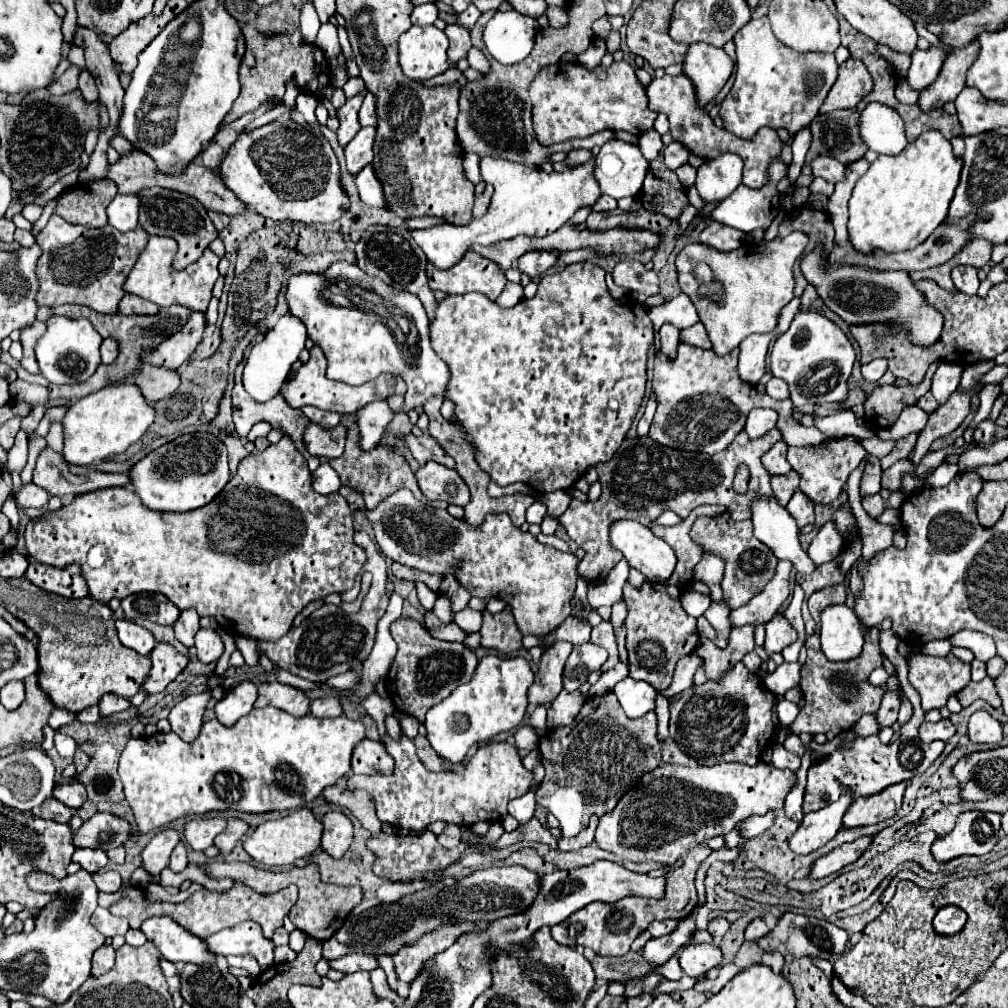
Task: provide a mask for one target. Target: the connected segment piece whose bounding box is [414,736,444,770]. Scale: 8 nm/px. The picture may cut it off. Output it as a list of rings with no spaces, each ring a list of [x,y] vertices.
[[[416,736],[416,738],[414,738],[414,742],[416,742],[418,758],[422,760],[422,764],[424,764],[428,770],[444,770],[442,760],[438,758],[436,750],[430,746],[430,742],[428,742],[428,738],[426,738],[426,736]]]

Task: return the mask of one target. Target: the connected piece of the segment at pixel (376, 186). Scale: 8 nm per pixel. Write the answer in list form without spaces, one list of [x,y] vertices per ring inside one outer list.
[[[366,166],[358,172],[356,186],[364,204],[376,206],[376,208],[388,208],[388,200],[384,198],[384,186],[372,166]]]

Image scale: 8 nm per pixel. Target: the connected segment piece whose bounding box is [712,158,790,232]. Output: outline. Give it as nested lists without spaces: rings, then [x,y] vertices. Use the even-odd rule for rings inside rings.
[[[774,158],[768,166],[768,182],[754,190],[754,188],[748,188],[744,184],[740,184],[734,194],[726,200],[722,200],[714,210],[712,210],[712,218],[716,218],[718,222],[722,224],[730,224],[730,226],[736,226],[738,230],[742,232],[752,232],[752,230],[758,230],[758,228],[768,228],[770,222],[774,220],[774,216],[778,214],[778,204],[780,204],[780,192],[776,188],[776,184],[788,176],[788,164],[782,160],[782,158]]]

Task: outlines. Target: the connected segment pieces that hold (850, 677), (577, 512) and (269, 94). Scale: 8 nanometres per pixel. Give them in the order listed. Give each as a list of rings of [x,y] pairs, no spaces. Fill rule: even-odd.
[[[840,584],[840,586],[828,586],[828,588],[822,588],[820,592],[812,594],[808,598],[808,606],[810,606],[810,614],[816,622],[816,632],[812,636],[806,638],[806,650],[808,650],[808,658],[806,658],[806,664],[802,666],[802,680],[800,680],[800,688],[802,688],[802,708],[800,708],[800,714],[798,718],[790,724],[790,730],[792,734],[802,734],[802,732],[808,732],[808,734],[840,734],[840,732],[846,732],[850,730],[864,714],[868,712],[878,712],[880,708],[880,700],[884,696],[884,690],[882,688],[876,688],[872,684],[868,684],[868,674],[882,666],[882,648],[879,644],[878,628],[870,628],[868,633],[864,636],[864,648],[862,656],[854,658],[854,660],[848,660],[848,662],[830,662],[826,660],[826,656],[822,654],[820,644],[820,610],[824,610],[826,606],[834,604],[834,602],[840,602],[840,594],[838,592],[844,592],[844,600],[846,600],[846,586]]]
[[[772,428],[762,438],[756,438],[756,440],[750,440],[746,432],[740,432],[734,438],[730,448],[714,456],[708,456],[700,452],[682,452],[682,450],[662,446],[650,440],[650,436],[642,436],[634,440],[626,438],[620,450],[608,462],[596,466],[596,472],[602,484],[600,498],[596,502],[582,502],[572,498],[568,510],[562,514],[562,526],[566,528],[568,536],[586,552],[578,564],[580,576],[586,576],[592,582],[600,582],[622,560],[622,554],[618,554],[610,546],[610,540],[606,534],[606,526],[612,520],[628,518],[628,520],[638,520],[640,524],[650,524],[666,510],[674,510],[676,514],[686,518],[700,504],[722,504],[730,510],[730,514],[736,520],[750,518],[746,506],[750,506],[752,498],[762,494],[772,494],[770,490],[772,476],[766,472],[760,458],[778,440],[782,440],[782,434],[778,428]],[[740,464],[746,464],[750,470],[750,482],[748,482],[746,494],[734,492],[734,476]]]
[[[244,24],[244,36],[248,42],[248,52],[254,54],[256,64],[248,66],[242,62],[240,66],[240,82],[242,82],[242,92],[238,100],[234,102],[230,114],[226,116],[226,122],[234,122],[242,118],[248,112],[258,110],[262,104],[274,104],[282,106],[282,98],[286,94],[286,84],[292,82],[298,90],[312,92],[314,96],[322,96],[320,92],[330,86],[330,66],[324,56],[324,52],[314,46],[312,42],[306,42],[302,38],[300,28],[296,28],[292,34],[264,34],[252,24]]]

